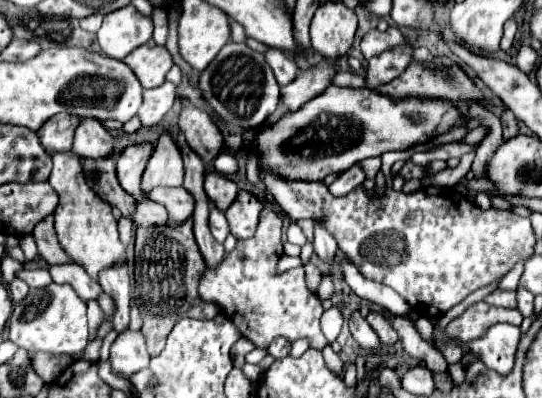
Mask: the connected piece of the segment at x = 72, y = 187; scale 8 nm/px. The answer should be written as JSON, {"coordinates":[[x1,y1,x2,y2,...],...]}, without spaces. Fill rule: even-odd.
{"coordinates":[[52,151,52,173,50,173,50,185,60,195,60,203,54,211,54,225,56,235,62,245,62,249,70,255,70,259,86,269,94,281,98,279,98,273,102,269,110,269,114,265,126,263,126,249,118,237,116,219,112,217,112,205,102,199,90,185,86,185,86,177,82,171,80,159,72,151]]}

